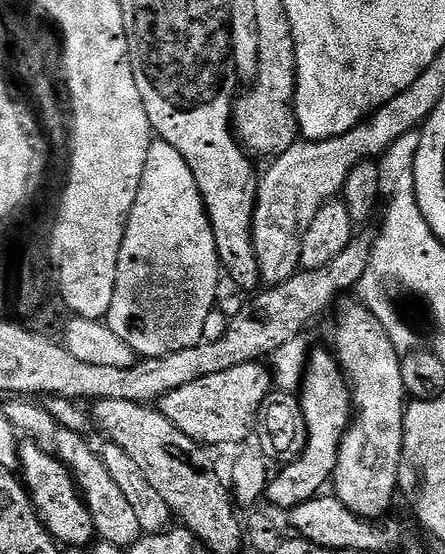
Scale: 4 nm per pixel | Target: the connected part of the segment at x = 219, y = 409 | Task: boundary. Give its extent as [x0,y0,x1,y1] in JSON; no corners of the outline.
[155,362,274,445]

